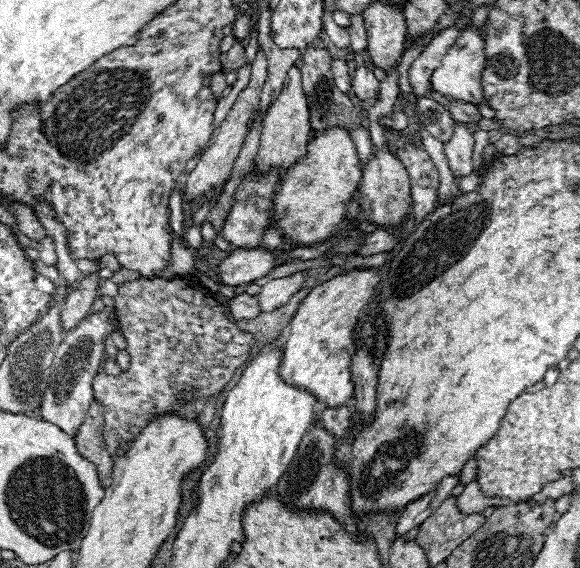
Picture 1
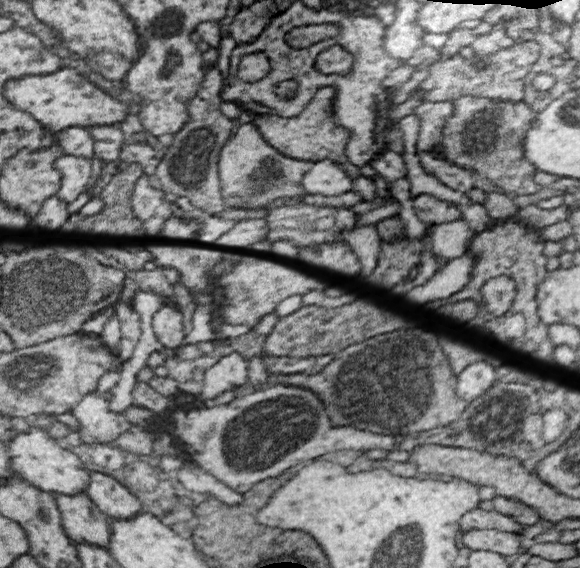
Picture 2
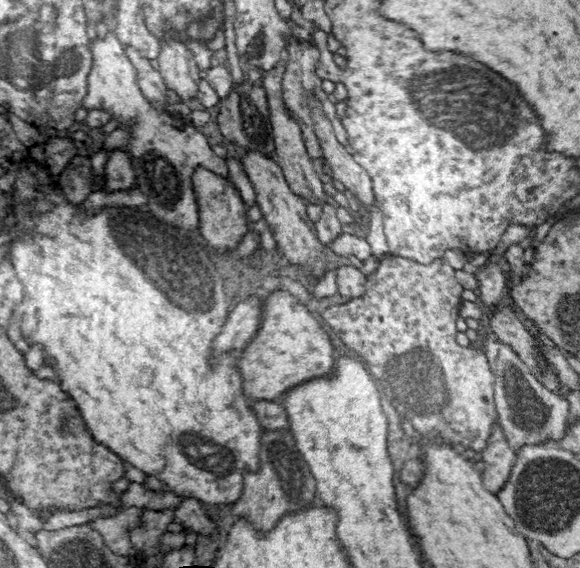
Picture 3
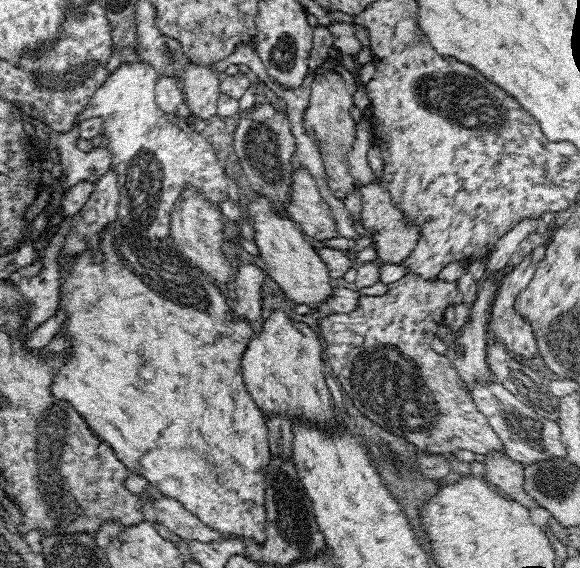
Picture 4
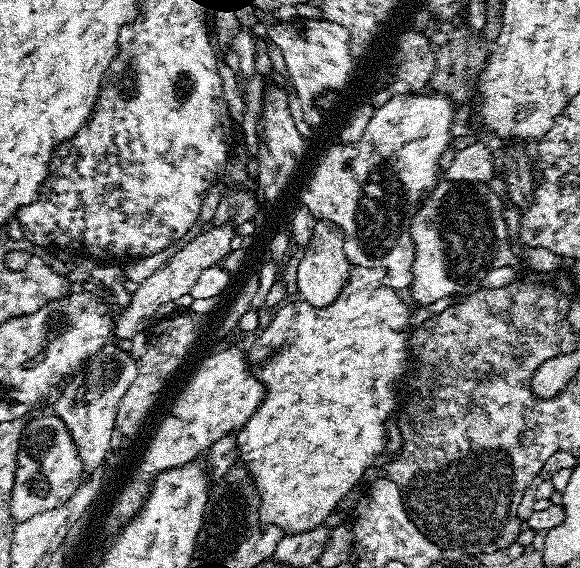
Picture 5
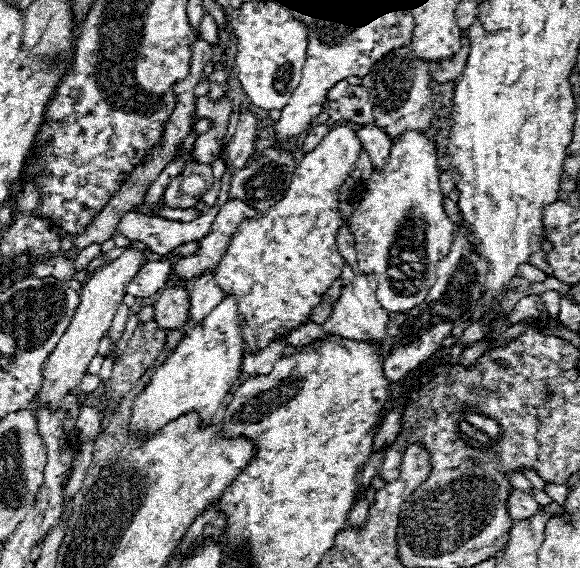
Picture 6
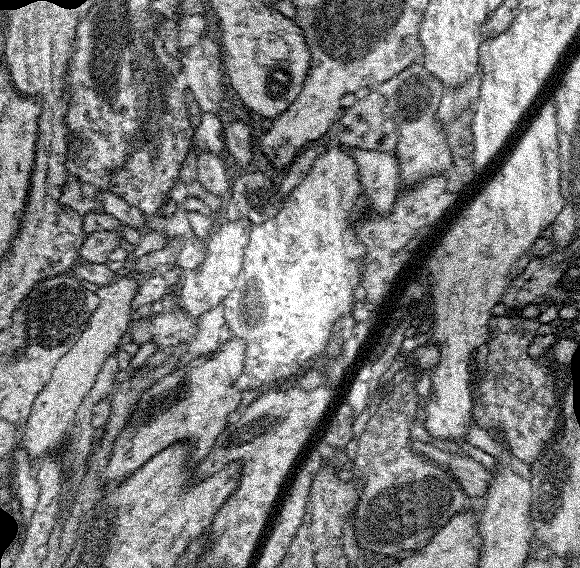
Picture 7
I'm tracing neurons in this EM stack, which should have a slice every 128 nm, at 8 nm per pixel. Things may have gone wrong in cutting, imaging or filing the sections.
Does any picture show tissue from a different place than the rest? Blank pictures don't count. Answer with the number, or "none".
2

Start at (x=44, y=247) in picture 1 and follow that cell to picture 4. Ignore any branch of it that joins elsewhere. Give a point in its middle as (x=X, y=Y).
(x=519, y=340)

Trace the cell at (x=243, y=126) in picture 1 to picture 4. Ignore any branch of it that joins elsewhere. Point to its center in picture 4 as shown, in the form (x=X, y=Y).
(x=397, y=244)

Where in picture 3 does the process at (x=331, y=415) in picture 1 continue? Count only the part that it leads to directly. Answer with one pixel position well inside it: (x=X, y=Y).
(x=272, y=415)

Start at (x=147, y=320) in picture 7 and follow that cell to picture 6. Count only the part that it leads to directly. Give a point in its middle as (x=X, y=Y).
(x=171, y=310)

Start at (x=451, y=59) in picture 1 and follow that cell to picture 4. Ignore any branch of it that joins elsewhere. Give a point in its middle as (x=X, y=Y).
(x=156, y=162)

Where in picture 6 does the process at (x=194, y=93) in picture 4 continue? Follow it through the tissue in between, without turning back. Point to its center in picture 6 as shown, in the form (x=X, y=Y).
(x=278, y=267)

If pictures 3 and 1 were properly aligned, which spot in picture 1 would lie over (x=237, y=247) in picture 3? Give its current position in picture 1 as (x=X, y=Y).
(x=364, y=246)

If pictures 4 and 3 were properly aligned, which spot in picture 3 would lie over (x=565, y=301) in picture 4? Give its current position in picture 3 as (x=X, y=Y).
(x=571, y=292)

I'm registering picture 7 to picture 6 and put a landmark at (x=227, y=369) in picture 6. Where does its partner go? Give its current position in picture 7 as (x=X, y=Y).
(x=245, y=387)

